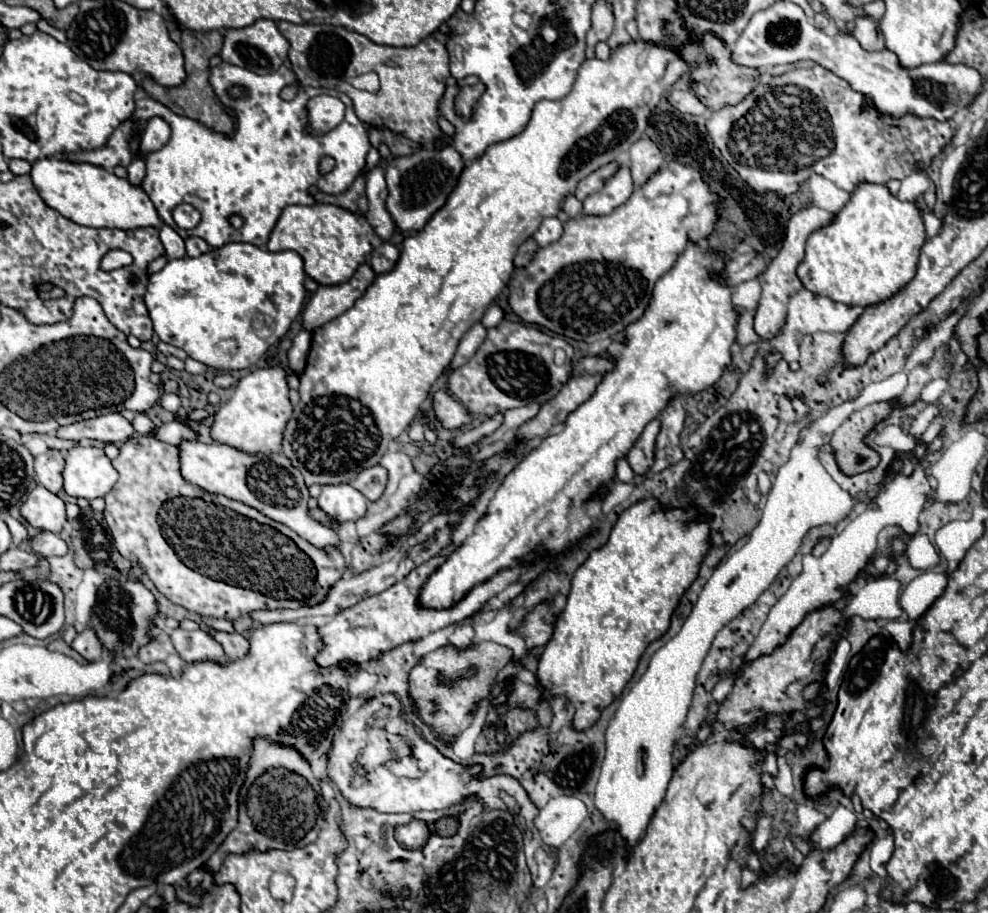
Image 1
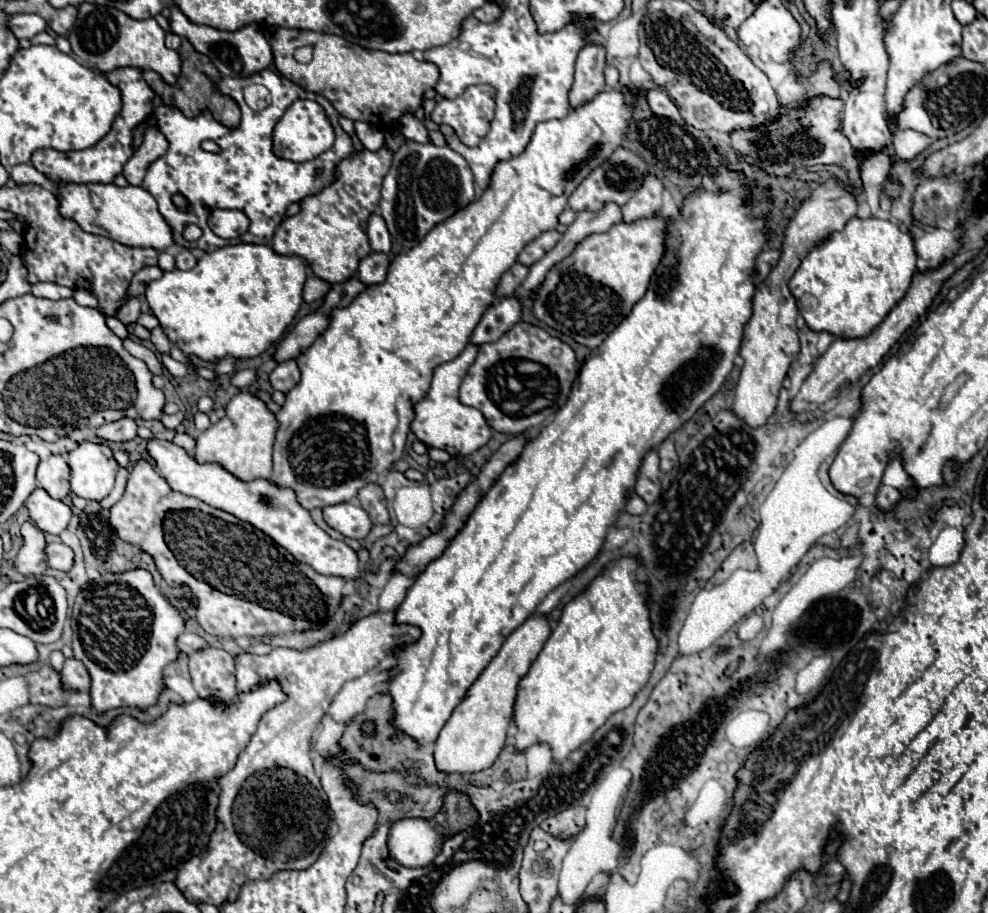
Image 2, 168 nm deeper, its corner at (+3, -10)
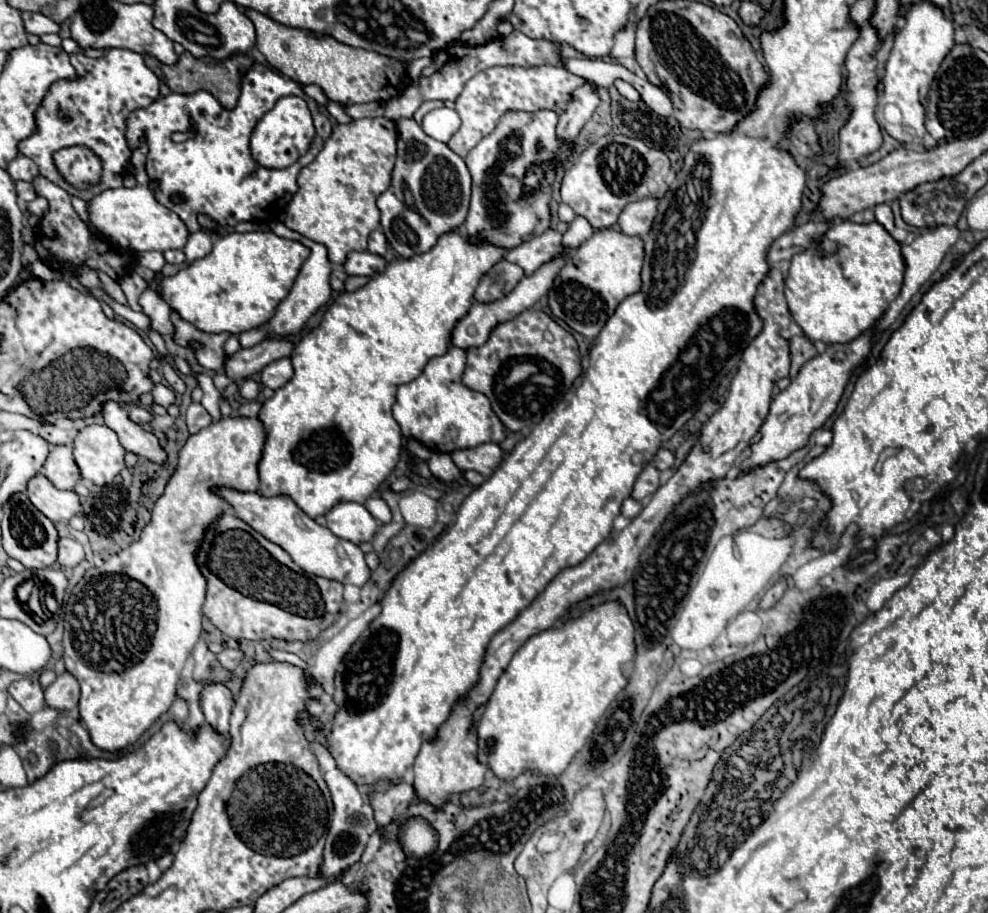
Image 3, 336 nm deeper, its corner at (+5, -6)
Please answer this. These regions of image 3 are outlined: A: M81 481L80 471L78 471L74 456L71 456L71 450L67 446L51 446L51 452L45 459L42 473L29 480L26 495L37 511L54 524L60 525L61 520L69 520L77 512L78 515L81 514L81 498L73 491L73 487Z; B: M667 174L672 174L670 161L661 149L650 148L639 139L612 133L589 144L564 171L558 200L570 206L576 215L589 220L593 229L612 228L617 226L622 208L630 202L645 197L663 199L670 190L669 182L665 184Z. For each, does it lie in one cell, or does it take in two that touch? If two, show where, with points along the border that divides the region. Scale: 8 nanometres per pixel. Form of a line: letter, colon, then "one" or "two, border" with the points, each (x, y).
A: two, border (41, 474), (59, 489), (70, 489), (72, 491)
B: one

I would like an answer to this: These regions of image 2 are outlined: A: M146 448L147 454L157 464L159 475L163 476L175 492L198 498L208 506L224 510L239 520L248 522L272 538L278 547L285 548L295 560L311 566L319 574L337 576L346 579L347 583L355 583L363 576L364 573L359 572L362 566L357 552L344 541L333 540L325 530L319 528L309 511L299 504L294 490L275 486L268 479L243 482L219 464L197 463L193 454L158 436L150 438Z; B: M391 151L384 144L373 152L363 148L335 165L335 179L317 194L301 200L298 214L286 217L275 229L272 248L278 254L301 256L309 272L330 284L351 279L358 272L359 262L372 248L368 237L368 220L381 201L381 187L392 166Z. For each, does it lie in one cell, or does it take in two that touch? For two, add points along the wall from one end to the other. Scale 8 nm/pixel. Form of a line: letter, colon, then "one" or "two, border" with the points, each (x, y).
A: one
B: one

